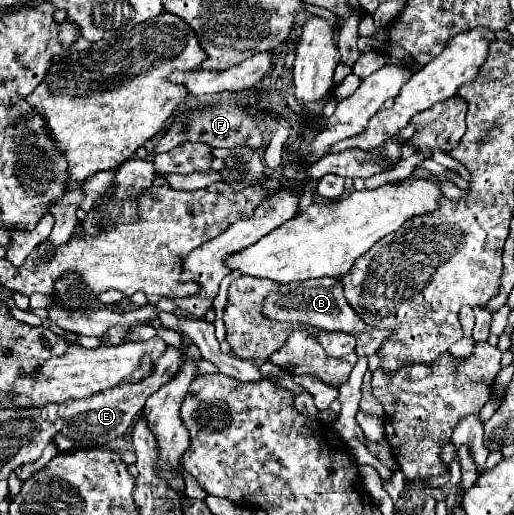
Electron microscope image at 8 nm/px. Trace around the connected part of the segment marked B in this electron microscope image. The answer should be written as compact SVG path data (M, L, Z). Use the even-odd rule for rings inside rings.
M314 278L308 282L292 282L292 284L280 286L274 294L270 294L264 300L262 314L278 322L300 322L300 324L316 326L330 332L332 330L346 332L356 338L356 354L360 358L374 354L380 348L380 344L388 338L388 330L376 330L372 326L366 326L362 318L358 318L352 306L348 306L348 302L344 300L342 284L338 278Z

